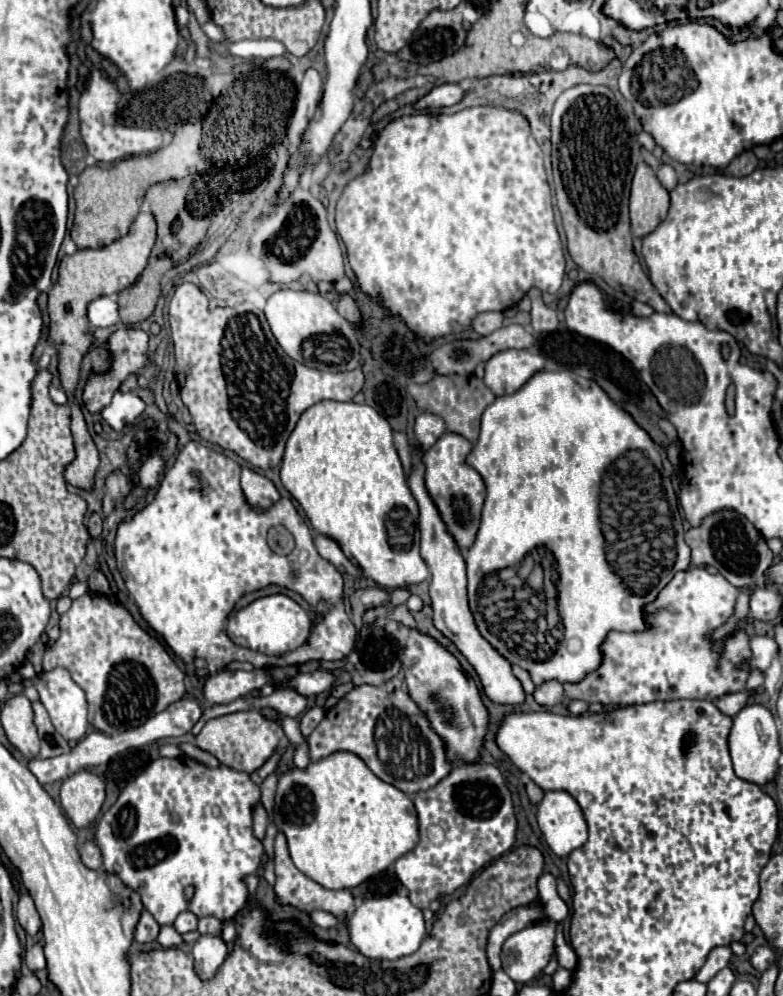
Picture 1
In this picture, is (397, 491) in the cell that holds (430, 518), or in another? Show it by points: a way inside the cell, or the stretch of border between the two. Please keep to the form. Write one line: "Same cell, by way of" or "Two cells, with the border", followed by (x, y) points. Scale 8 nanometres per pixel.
Two cells, with the border (407, 476), (408, 487), (411, 489), (413, 498), (417, 501), (418, 511), (420, 512), (420, 553), (430, 572), (428, 580)

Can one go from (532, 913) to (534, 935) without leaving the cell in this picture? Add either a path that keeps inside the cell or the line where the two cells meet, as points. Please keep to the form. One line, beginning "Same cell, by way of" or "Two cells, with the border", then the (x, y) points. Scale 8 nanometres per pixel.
Two cells, with the border (502, 969), (500, 955), (505, 940), (515, 934), (515, 932), (520, 932), (543, 919)

